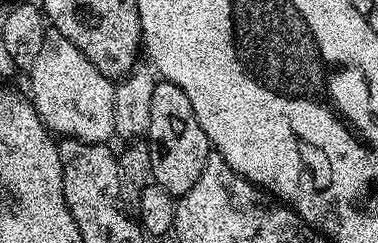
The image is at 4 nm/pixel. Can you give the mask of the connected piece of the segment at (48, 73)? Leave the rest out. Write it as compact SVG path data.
M60 35L46 36L43 51L39 51L39 59L35 59L31 76L33 76L31 100L34 106L39 107L42 121L54 134L62 138L73 137L76 141L100 142L101 133L110 132L111 121L106 115L113 112L113 89L105 86L108 85L107 78L99 71L99 67L95 67L95 63L85 58L83 51L79 51L75 43Z

